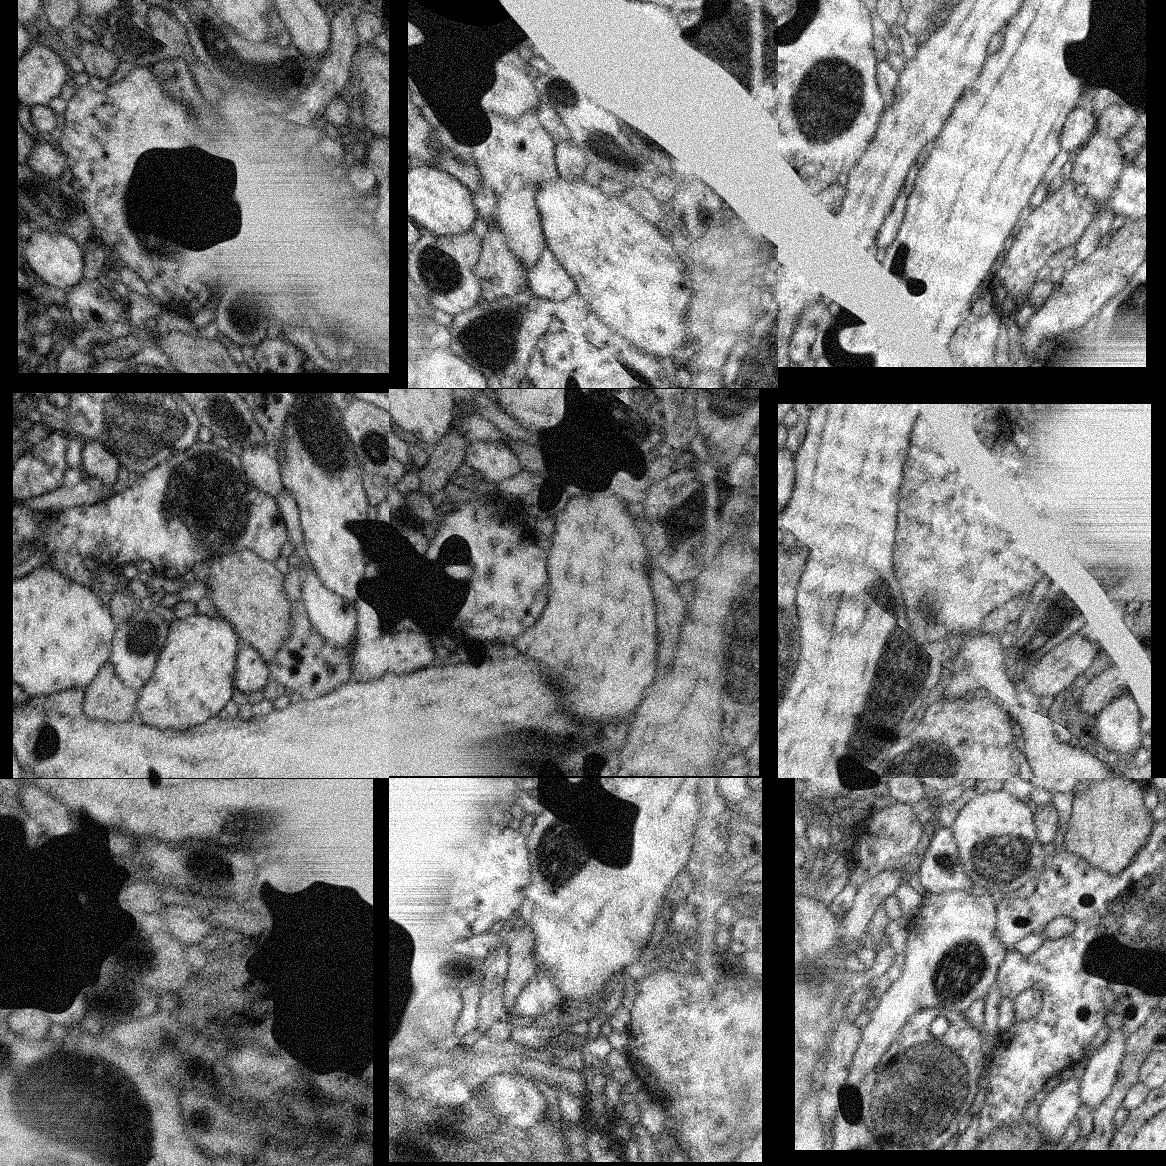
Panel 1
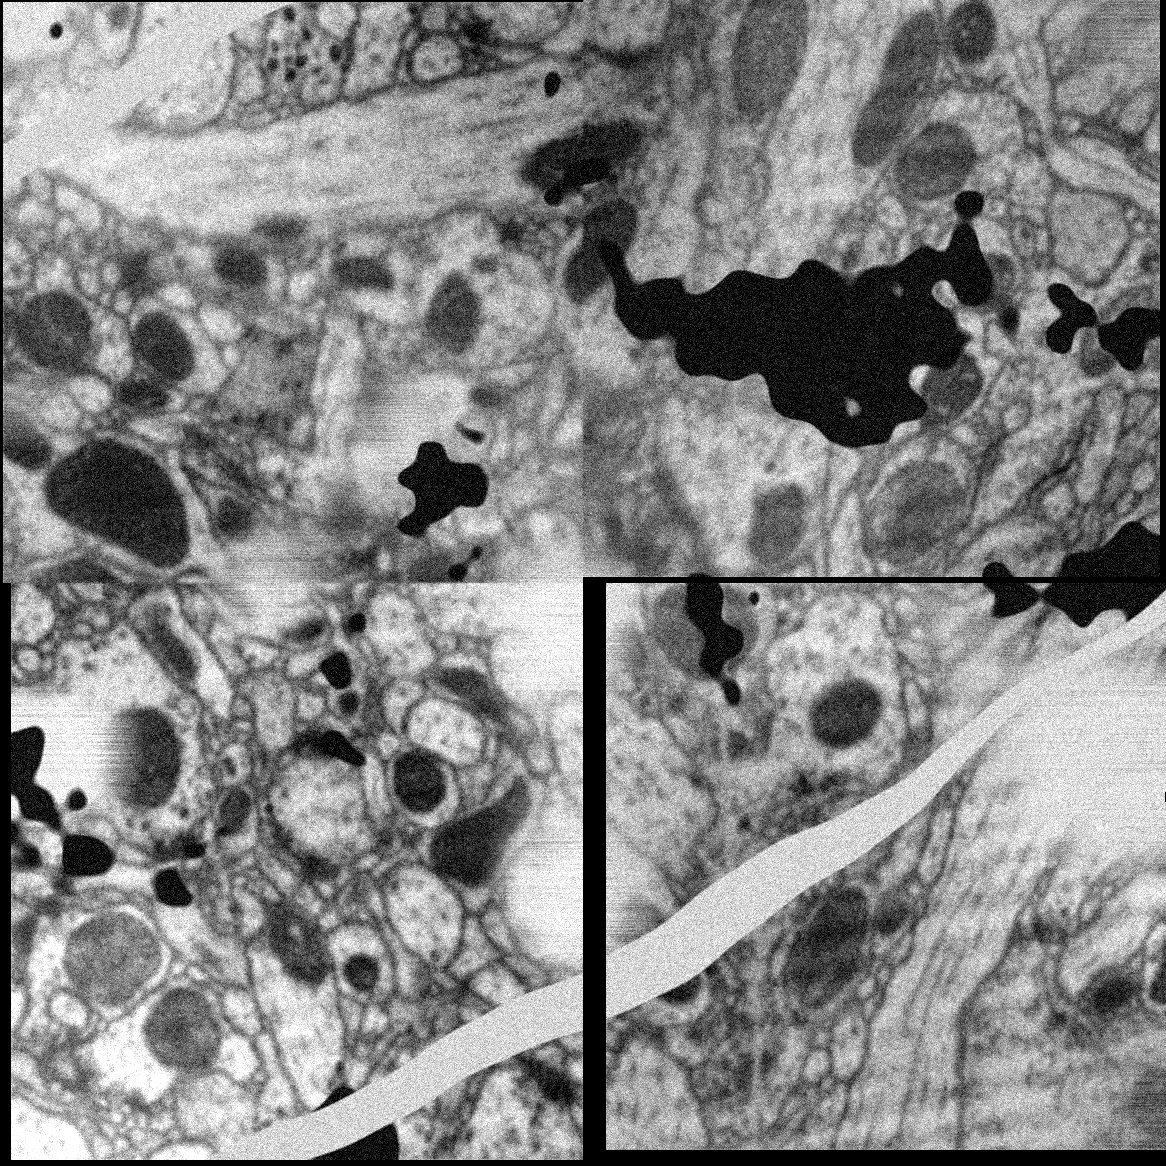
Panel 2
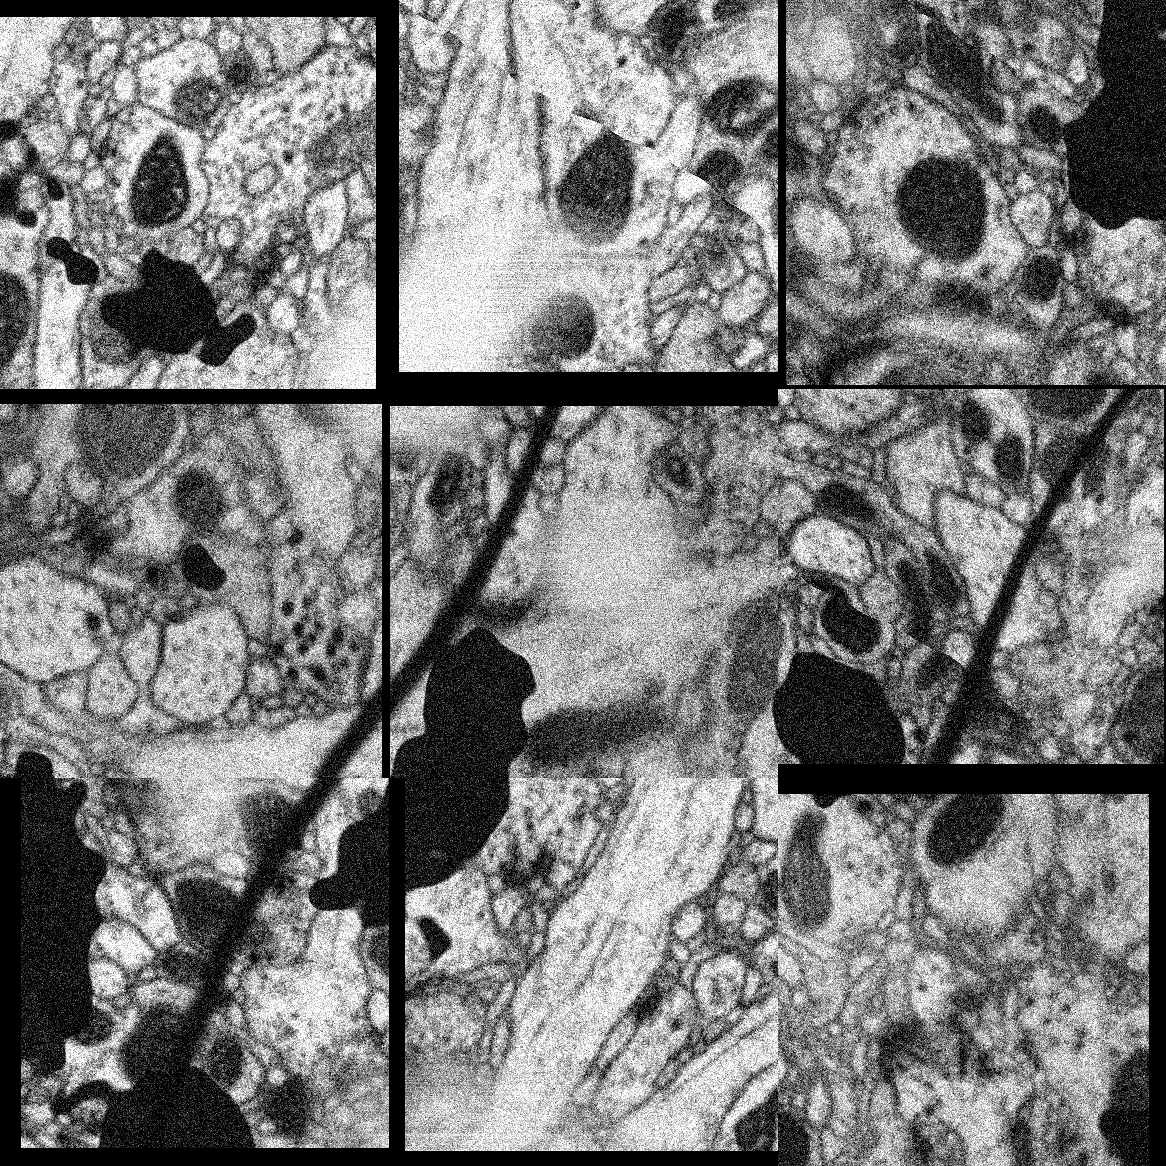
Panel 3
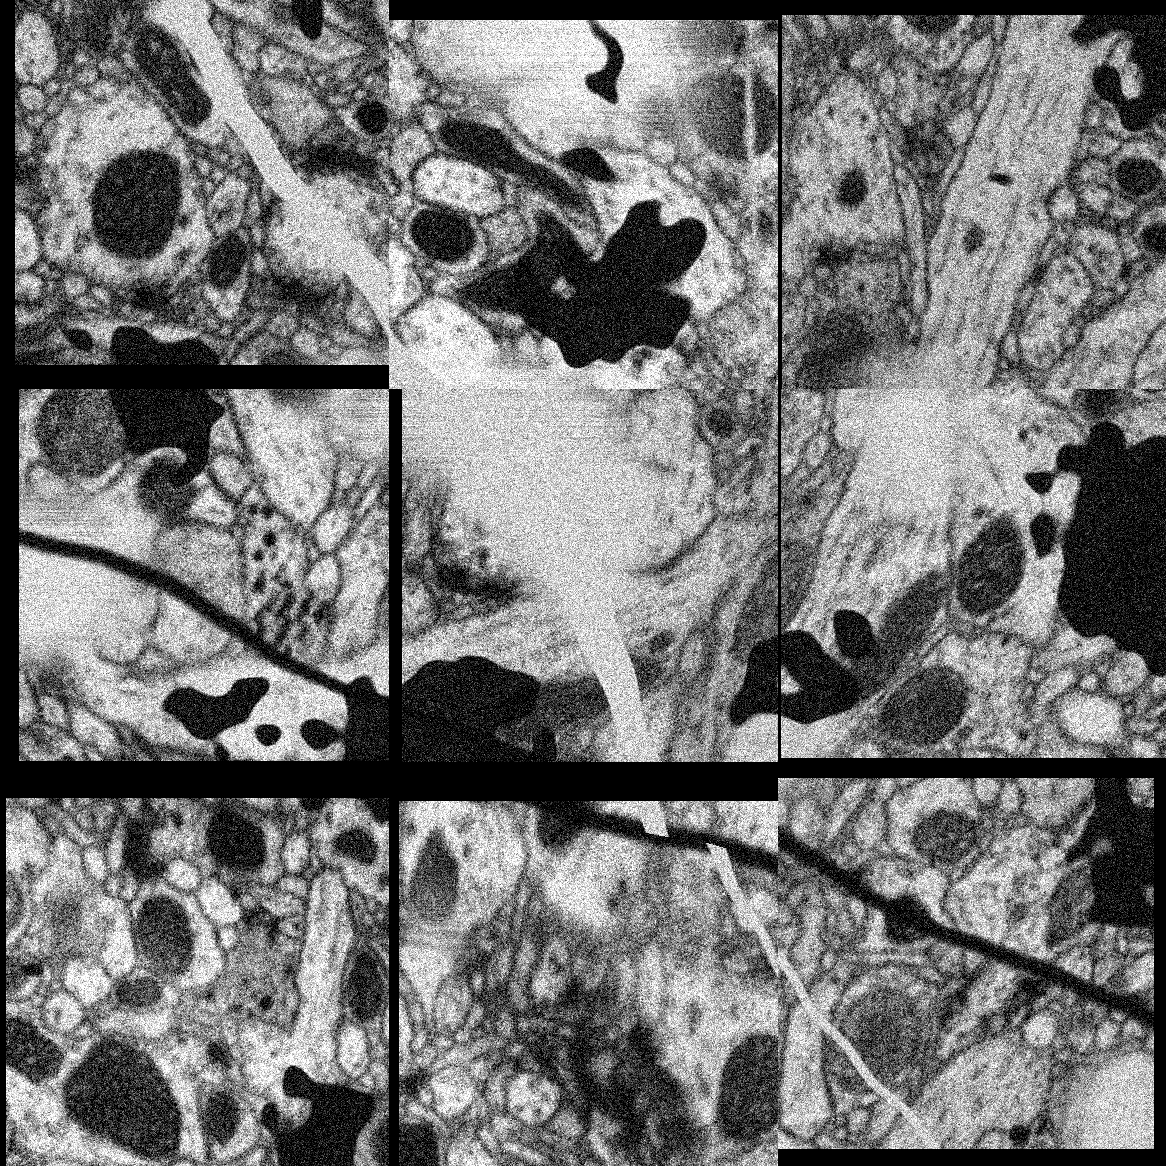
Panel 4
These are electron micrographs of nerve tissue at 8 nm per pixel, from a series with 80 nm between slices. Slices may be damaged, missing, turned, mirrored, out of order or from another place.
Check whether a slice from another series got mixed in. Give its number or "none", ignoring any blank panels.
none

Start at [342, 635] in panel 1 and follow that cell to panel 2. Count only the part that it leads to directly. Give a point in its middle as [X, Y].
[337, 16]

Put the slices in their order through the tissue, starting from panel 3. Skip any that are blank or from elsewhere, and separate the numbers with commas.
3, 4, 2, 1

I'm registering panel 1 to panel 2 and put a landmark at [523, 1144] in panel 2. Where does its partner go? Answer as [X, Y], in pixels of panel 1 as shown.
[487, 571]

